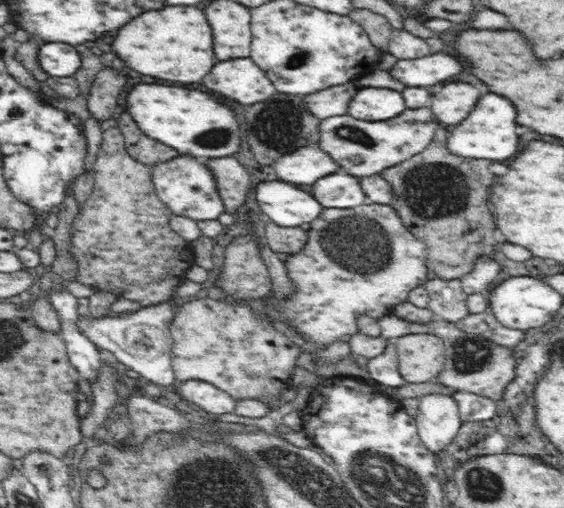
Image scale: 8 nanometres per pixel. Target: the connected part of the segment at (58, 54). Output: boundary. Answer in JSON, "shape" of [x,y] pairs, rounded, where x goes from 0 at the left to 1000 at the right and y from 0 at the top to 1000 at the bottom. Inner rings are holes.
{"shape":[[[74,85],[66,114],[80,146],[99,154],[129,150],[144,130],[144,108],[128,87]]]}

